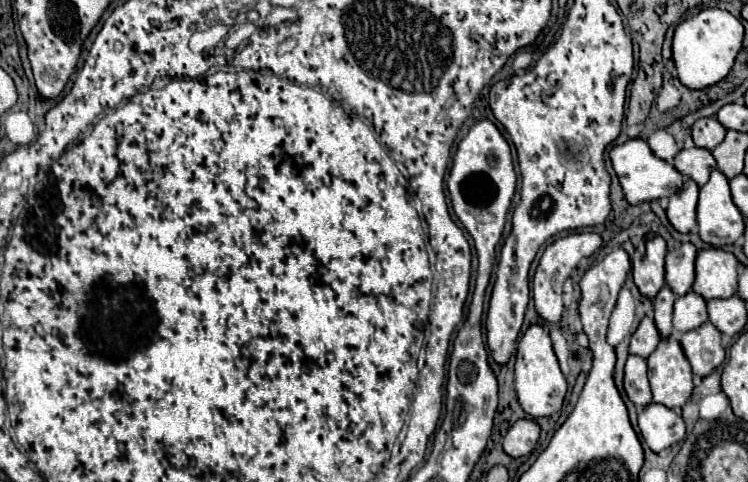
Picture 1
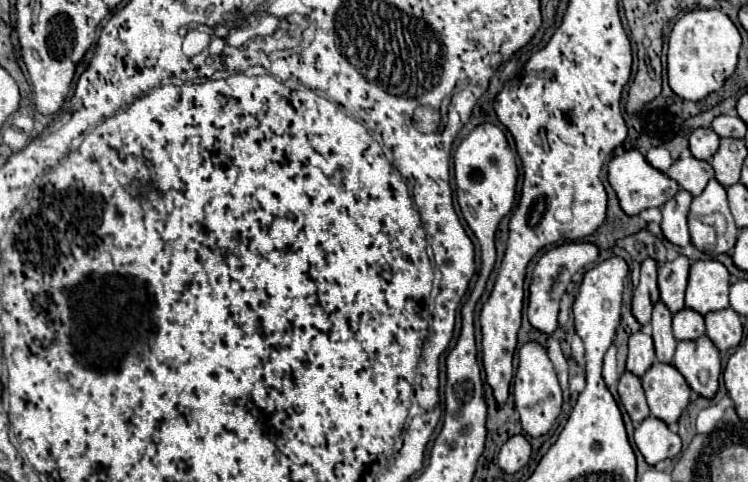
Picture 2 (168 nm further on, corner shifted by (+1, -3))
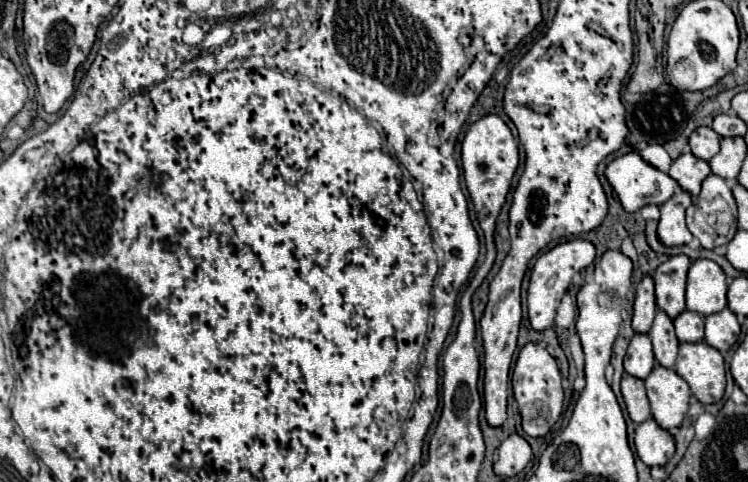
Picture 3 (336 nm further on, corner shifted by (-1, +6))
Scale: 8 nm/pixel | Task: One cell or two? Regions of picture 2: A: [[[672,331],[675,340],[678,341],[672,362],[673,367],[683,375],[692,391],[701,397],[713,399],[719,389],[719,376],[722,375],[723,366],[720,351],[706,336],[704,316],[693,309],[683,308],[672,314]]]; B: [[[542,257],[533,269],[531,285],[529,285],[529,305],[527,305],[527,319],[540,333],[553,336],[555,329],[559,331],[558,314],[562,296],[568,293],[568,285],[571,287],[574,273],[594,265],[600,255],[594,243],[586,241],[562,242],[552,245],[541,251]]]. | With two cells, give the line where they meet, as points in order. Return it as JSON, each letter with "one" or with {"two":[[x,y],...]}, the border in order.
{"A":{"two":[[705,336],[701,335],[693,340],[680,340],[678,342]]},"B":"one"}

